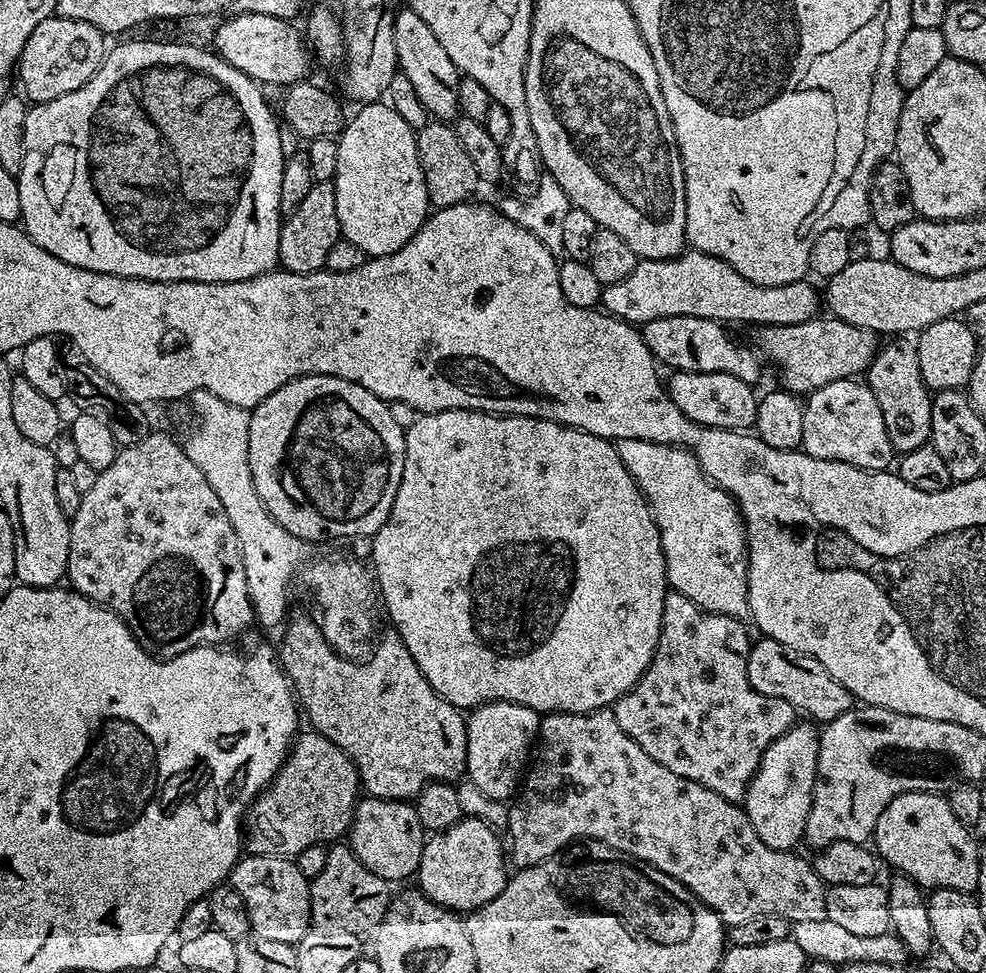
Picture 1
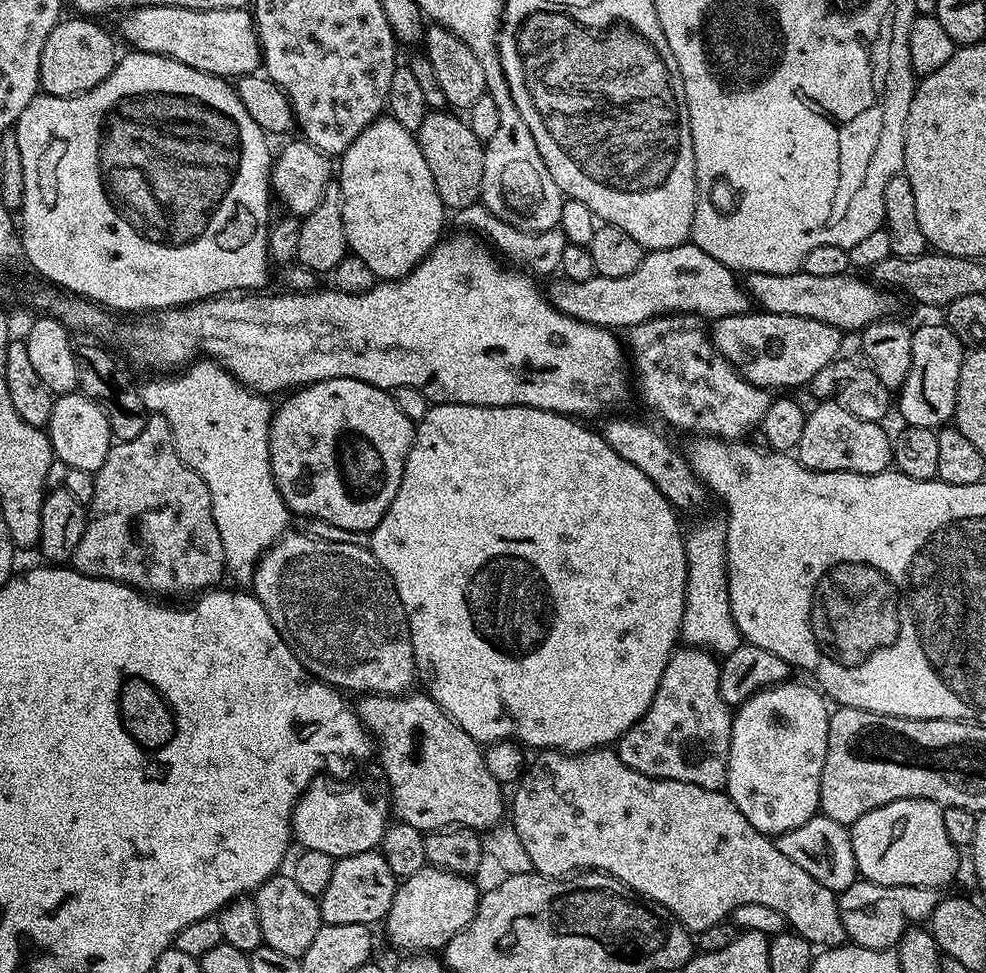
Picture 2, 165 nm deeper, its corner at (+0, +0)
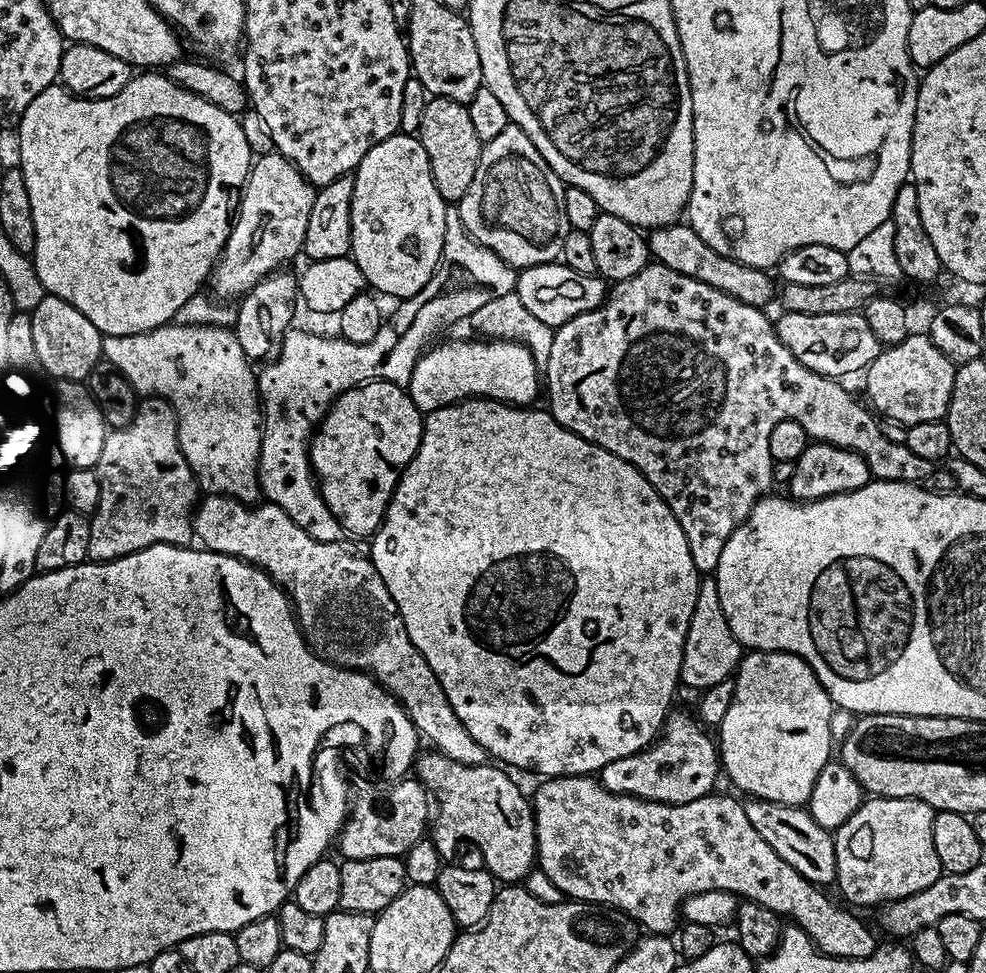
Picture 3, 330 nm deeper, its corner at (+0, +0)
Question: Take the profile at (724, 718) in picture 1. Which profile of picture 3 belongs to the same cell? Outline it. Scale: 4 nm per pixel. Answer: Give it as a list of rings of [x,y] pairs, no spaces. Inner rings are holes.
[[[669,711],[659,736],[648,747],[626,758],[610,762],[598,773],[601,784],[614,794],[642,798],[663,804],[694,802],[709,795],[722,772],[718,744],[707,736],[705,725],[688,712]]]

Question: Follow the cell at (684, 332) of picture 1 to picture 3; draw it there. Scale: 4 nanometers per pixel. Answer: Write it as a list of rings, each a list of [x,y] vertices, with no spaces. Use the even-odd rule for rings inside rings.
[[[784,312],[781,320],[775,321],[776,333],[806,366],[806,370],[814,370],[823,376],[833,378],[845,378],[851,372],[863,373],[869,364],[882,350],[880,340],[874,336],[874,330],[870,330],[870,322],[860,312],[847,312],[846,314],[798,314],[797,312]]]

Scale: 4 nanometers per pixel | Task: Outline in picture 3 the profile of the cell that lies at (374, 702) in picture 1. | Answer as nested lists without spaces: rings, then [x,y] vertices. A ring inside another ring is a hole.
[[[435,750],[421,751],[414,765],[415,779],[428,789],[434,801],[435,816],[430,824],[430,839],[434,842],[440,857],[455,857],[452,855],[455,854],[460,840],[469,840],[480,851],[480,856],[484,859],[481,860],[483,867],[488,869],[489,874],[496,877],[497,881],[512,886],[523,881],[536,864],[536,819],[526,792],[524,796],[523,790],[507,774],[509,775],[503,767],[495,763],[466,766]]]

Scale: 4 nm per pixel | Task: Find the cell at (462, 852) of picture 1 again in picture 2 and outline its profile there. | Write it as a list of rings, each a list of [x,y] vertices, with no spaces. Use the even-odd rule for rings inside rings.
[[[431,866],[403,877],[386,917],[389,942],[401,948],[404,954],[432,954],[443,950],[450,938],[454,938],[454,934],[462,931],[474,918],[482,892],[472,883],[471,879],[459,876],[456,872],[444,872]]]

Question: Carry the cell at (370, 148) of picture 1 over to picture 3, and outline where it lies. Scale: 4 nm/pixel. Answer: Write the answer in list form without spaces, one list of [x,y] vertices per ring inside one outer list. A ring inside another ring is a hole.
[[[397,134],[371,148],[356,167],[354,175],[356,181],[350,202],[351,258],[358,270],[362,270],[364,283],[369,289],[377,288],[372,290],[381,297],[396,296],[397,301],[409,300],[436,273],[442,242],[446,238],[446,210],[449,205],[442,194],[438,194],[438,186],[434,186],[430,158],[426,158],[426,150],[422,150],[422,142],[415,135]]]

